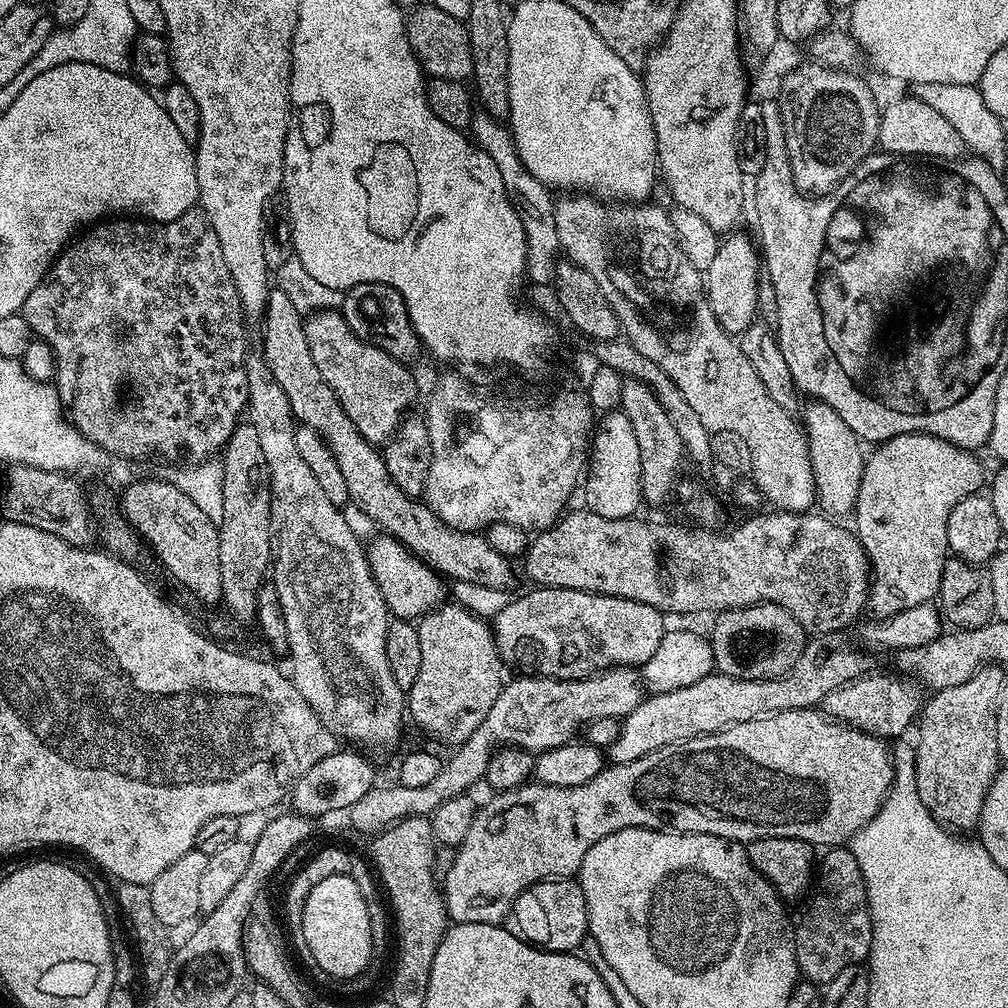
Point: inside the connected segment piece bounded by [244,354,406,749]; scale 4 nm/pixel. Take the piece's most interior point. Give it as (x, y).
(336, 621)

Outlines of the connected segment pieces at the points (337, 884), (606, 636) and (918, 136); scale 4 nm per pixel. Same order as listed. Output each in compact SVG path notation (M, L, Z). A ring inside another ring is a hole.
M355 875L322 878L322 882L310 890L300 911L298 935L312 955L311 963L320 966L333 981L352 980L373 963L370 914L366 914L366 901L362 899Z
M536 586L525 596L520 596L517 600L512 600L509 604L504 604L500 608L500 613L493 620L490 620L490 627L493 636L496 638L496 649L500 651L500 659L505 665L521 664L523 671L528 674L539 674L541 676L553 676L555 680L577 680L593 676L595 672L602 672L605 668L627 668L629 666L642 666L658 650L658 642L662 642L666 631L665 613L659 612L654 606L646 606L642 602L627 600L621 596L599 596L596 592L583 592L582 590L570 590L569 588L545 588Z
M908 94L901 100L892 100L883 105L880 113L879 147L885 152L892 152L895 156L905 158L931 158L936 162L947 162L961 159L966 149L958 130L934 110L934 106L926 106L914 94ZM924 156L924 157L916 157Z

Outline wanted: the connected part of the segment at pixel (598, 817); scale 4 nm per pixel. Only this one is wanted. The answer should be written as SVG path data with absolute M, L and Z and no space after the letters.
M795 708L785 712L775 712L769 716L759 716L750 722L738 722L723 728L720 732L706 732L689 740L680 740L670 746L662 746L634 762L625 764L609 763L601 768L590 782L582 782L582 786L550 786L539 782L521 784L518 788L500 790L488 805L481 807L474 818L474 826L466 834L466 838L456 849L456 857L442 881L444 905L452 924L500 924L511 913L513 902L532 884L539 880L555 880L557 878L572 878L577 875L582 866L582 858L586 858L586 850L594 846L606 834L614 834L623 828L658 828L674 832L697 832L698 834L714 834L727 840L736 840L739 844L749 845L758 838L798 838L813 846L840 846L851 841L858 830L865 828L878 814L884 799L892 789L892 750L887 739L870 736L868 733L851 728L833 720L831 716L816 708Z

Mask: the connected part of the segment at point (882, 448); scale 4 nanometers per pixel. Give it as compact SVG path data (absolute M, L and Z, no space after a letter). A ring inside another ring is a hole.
M907 432L905 436L877 443L873 448L876 449L867 453L864 462L854 509L854 531L868 554L870 565L867 615L870 614L872 620L885 620L894 614L902 614L902 610L910 610L910 606L922 606L939 597L942 570L950 558L947 542L950 512L964 496L979 493L983 484L985 487L986 476L984 480L984 468L975 451L922 432Z

